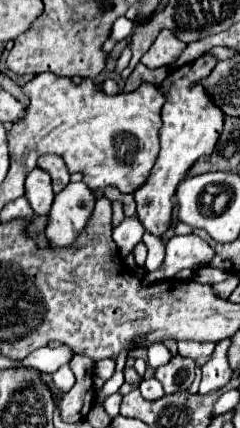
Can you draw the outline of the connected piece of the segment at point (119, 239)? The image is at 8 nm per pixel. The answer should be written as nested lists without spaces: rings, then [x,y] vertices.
[[[127,217],[121,225],[113,229],[113,239],[123,257],[133,251],[133,247],[141,241],[143,233],[145,233],[145,227],[139,223],[137,217]]]

